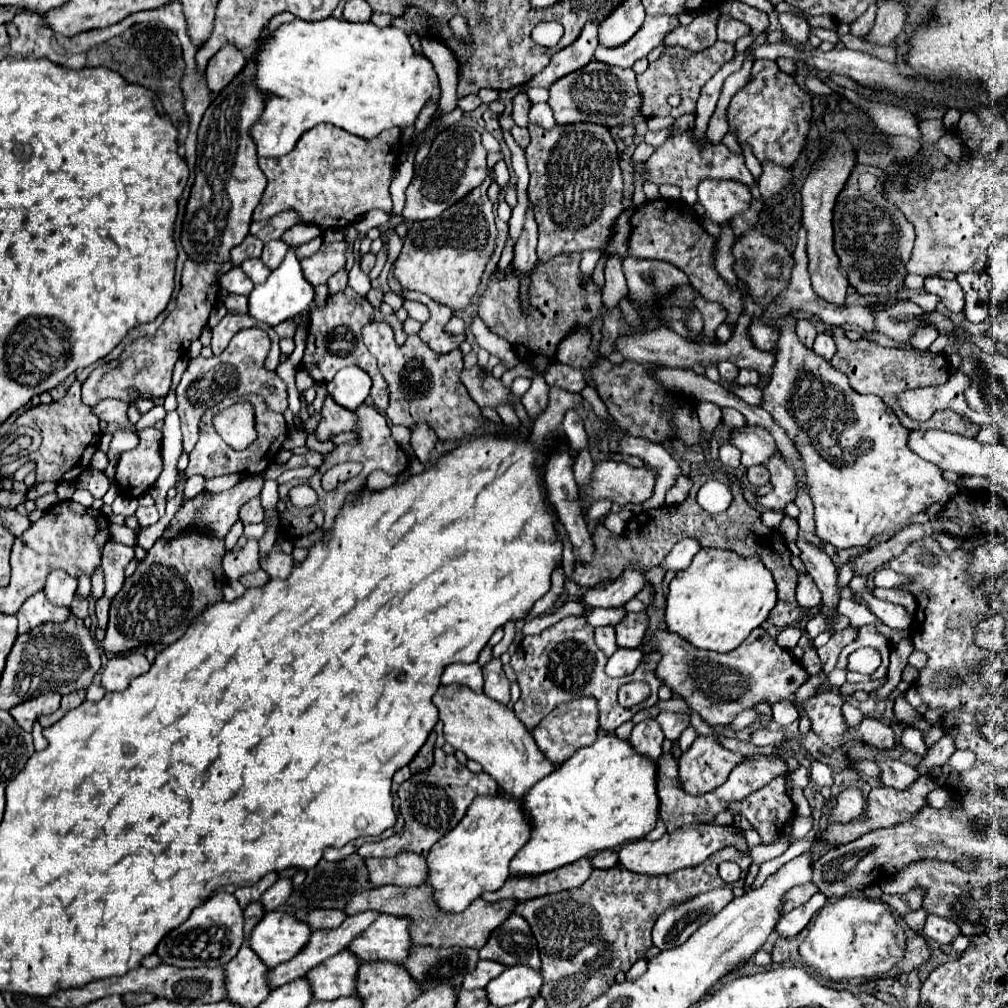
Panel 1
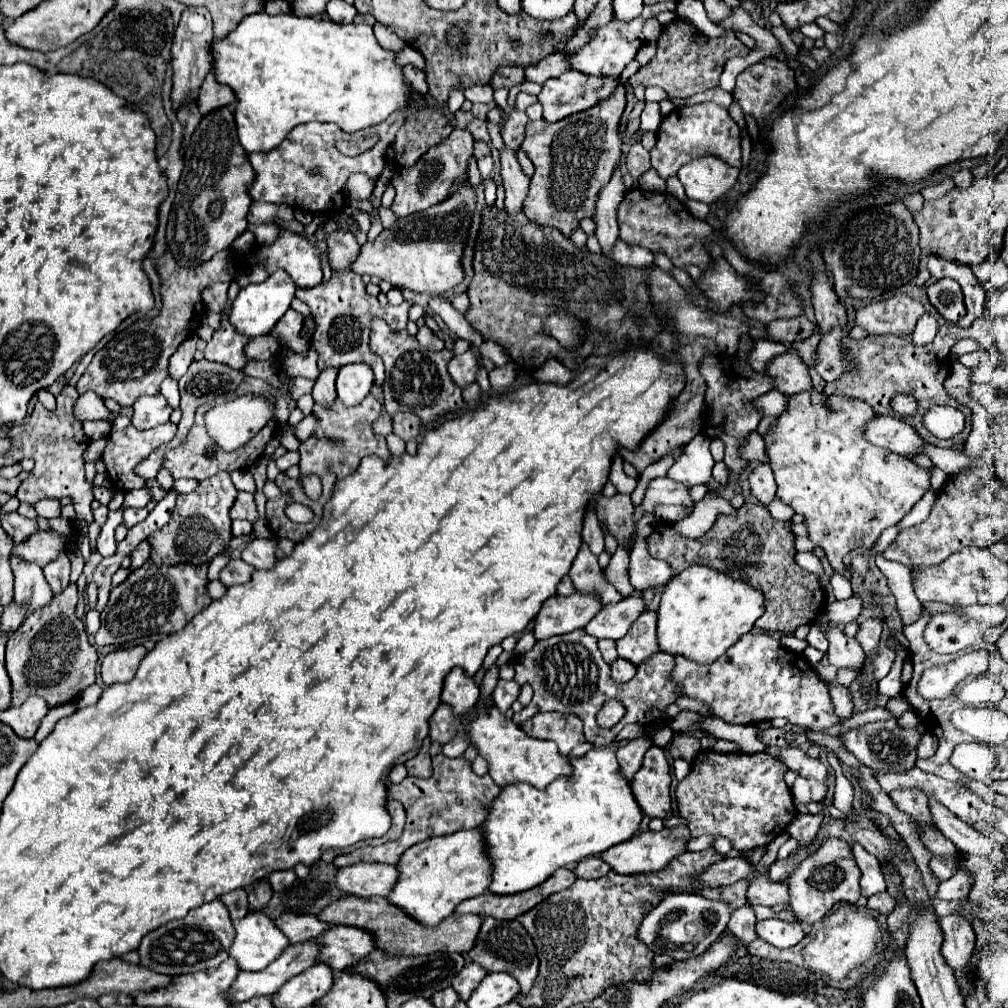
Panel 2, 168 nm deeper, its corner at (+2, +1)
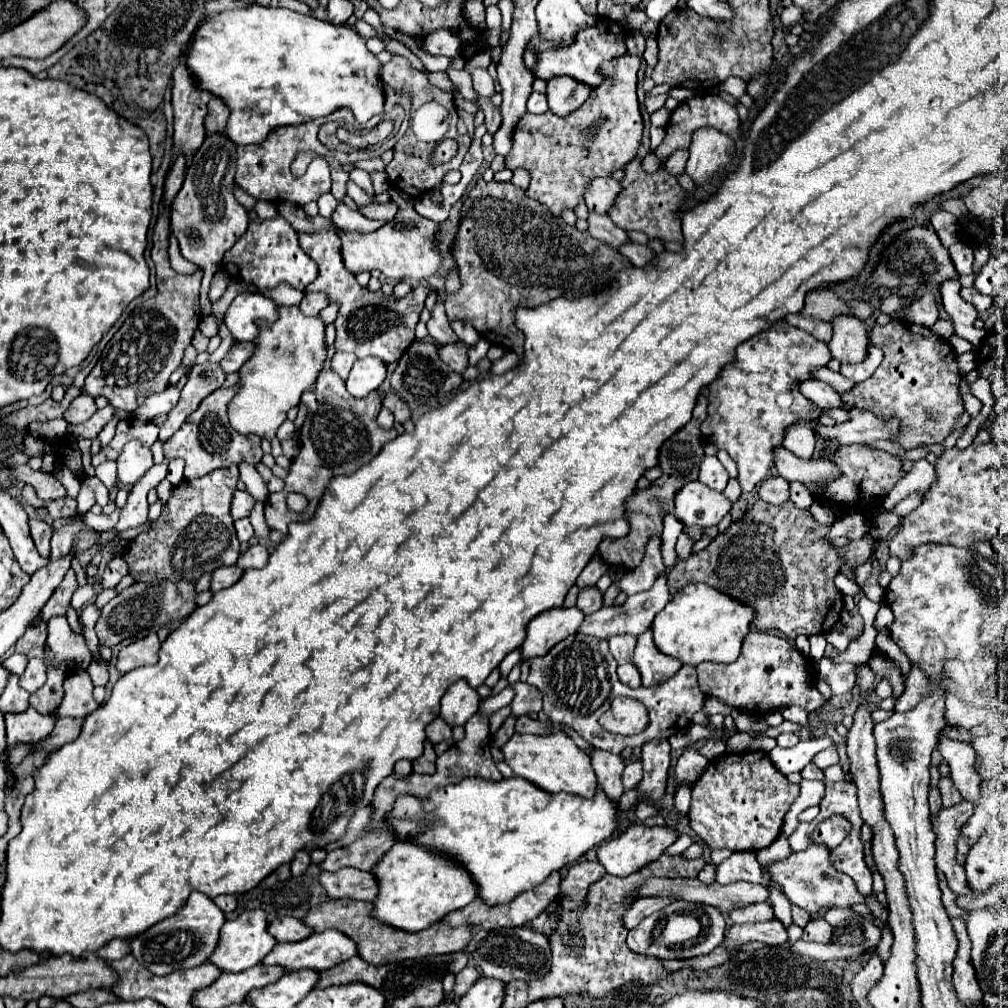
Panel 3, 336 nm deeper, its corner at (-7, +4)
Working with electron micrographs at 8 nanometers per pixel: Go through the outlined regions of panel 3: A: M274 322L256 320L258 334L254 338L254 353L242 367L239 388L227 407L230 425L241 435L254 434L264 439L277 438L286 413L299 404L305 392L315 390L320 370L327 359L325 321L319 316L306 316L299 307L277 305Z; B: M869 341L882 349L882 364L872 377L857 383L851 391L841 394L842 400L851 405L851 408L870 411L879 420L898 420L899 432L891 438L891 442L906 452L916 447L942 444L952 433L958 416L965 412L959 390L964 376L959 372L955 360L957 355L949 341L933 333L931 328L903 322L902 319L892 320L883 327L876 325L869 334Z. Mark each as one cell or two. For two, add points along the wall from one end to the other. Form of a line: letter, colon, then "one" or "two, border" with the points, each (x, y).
A: one
B: one

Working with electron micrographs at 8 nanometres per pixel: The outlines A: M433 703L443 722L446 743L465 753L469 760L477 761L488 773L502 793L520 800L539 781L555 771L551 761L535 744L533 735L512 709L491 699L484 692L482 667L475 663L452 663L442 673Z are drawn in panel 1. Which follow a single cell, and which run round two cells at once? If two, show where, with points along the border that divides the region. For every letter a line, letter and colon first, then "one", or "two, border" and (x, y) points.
A: two, border (441, 684), (461, 684), (477, 693), (483, 692)

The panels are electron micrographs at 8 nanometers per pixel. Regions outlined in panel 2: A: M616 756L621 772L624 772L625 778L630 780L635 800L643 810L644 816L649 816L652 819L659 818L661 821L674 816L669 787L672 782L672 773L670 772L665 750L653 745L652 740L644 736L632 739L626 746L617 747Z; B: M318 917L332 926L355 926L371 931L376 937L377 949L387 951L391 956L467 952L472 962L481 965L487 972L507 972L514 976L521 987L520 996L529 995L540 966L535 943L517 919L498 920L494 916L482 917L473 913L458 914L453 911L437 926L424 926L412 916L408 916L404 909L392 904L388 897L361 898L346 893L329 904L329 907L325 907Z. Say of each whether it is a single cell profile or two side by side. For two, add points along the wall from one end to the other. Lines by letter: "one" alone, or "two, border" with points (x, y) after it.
A: two, border (654, 745), (644, 754), (640, 766), (630, 781)
B: two, border (483, 917), (474, 939), (474, 944), (469, 952)

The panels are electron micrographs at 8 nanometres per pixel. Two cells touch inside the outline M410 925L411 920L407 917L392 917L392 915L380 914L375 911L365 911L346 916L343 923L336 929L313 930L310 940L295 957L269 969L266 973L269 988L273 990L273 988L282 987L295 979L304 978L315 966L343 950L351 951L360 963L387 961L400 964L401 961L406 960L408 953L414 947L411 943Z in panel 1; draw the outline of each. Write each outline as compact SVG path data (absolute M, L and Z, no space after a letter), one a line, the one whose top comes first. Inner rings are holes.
M365 911L355 915L346 916L343 923L336 929L313 930L310 935L310 940L303 946L303 949L299 950L299 953L297 953L295 957L289 959L289 961L285 961L285 963L277 965L277 967L273 969L269 969L266 973L269 988L273 990L273 988L282 987L286 983L295 981L295 979L304 978L311 969L315 968L315 966L322 964L323 961L337 955L337 953L347 950L351 941L355 940L355 937L367 929L369 925L372 925L379 914L380 913L375 911Z
M379 914L347 947L360 963L387 961L401 963L412 949L411 920Z

